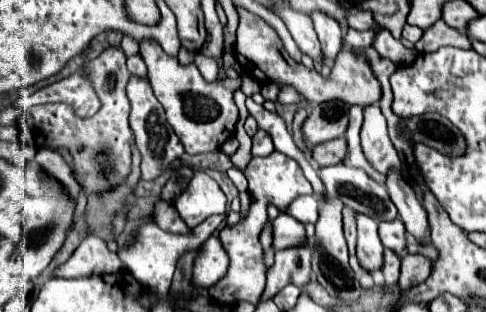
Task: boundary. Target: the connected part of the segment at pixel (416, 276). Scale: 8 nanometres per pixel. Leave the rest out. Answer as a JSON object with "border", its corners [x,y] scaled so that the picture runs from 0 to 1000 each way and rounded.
{"border":[[[831,817],[827,849],[823,849],[823,894],[819,920],[827,933],[848,926],[852,913],[864,913],[872,894],[885,881],[885,837],[872,830],[868,817]]]}

